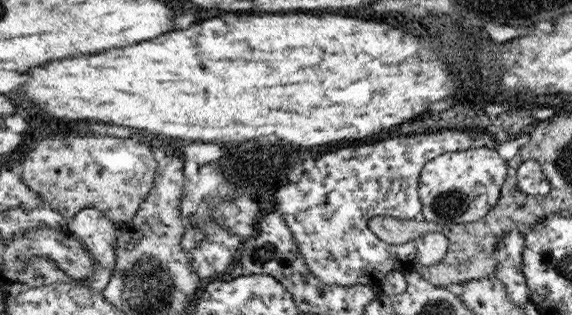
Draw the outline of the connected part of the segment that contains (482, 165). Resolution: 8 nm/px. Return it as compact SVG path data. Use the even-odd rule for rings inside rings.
M478 147L468 148L457 152L446 152L436 156L427 163L423 169L423 188L418 188L419 196L423 196L422 213L427 222L448 225L453 223L474 223L489 214L502 200L502 188L506 183L506 176L509 174L510 160L498 152L497 148Z

